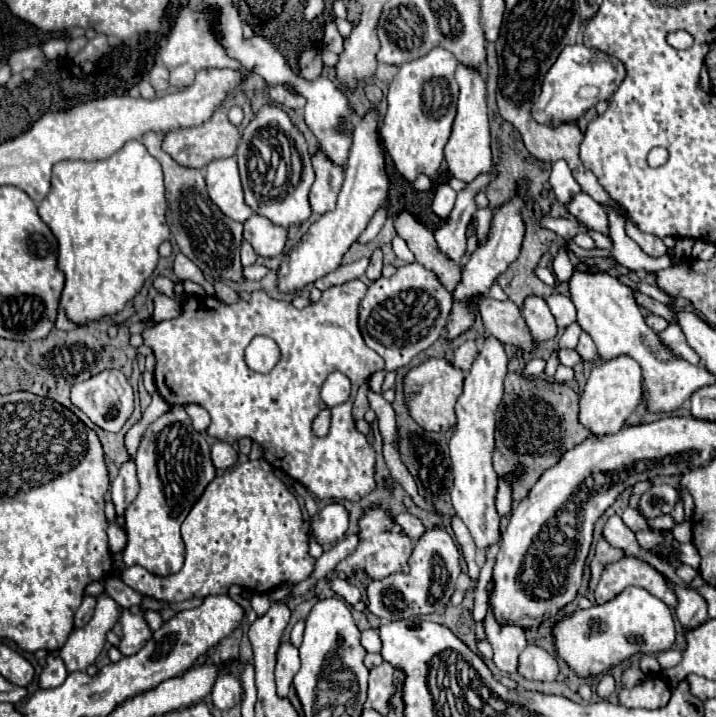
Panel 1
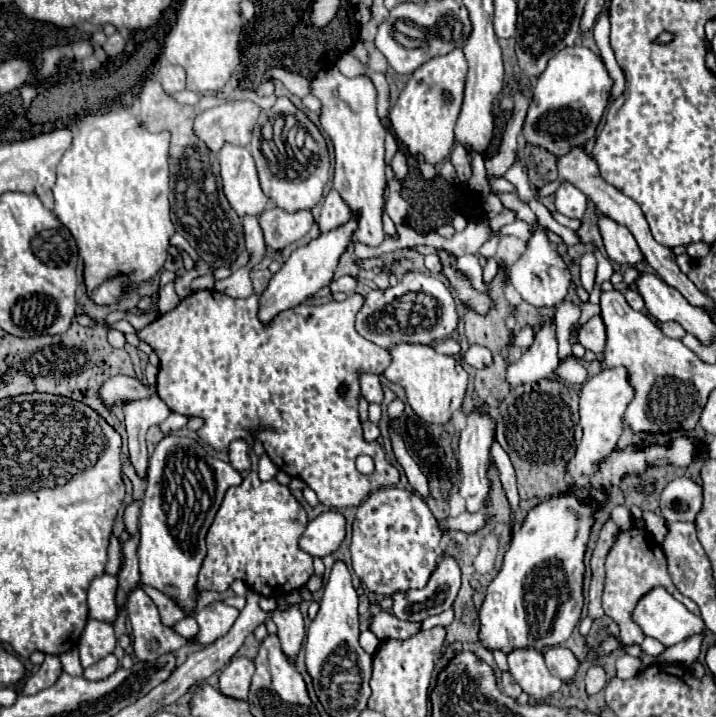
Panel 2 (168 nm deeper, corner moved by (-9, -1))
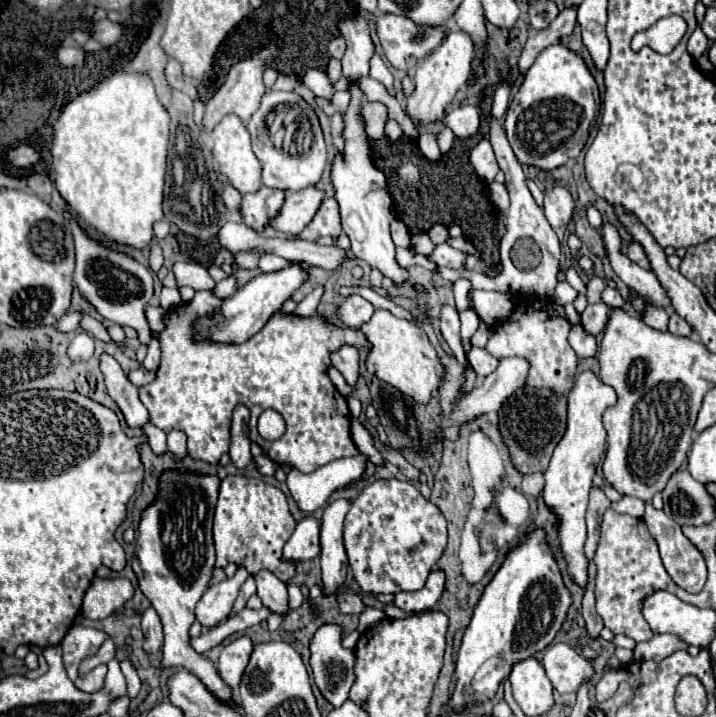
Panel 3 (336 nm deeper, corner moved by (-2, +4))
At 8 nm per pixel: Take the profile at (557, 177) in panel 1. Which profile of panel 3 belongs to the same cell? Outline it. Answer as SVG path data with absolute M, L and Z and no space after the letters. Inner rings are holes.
M555 186L545 194L543 210L545 210L545 216L553 228L567 226L575 212L575 200L567 188Z

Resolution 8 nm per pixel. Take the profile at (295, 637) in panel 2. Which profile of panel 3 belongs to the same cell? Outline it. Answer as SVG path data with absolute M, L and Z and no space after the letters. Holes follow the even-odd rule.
M259 572L255 576L257 582L257 596L261 598L263 606L269 608L273 614L287 616L289 612L289 596L287 596L287 584L277 580L271 572Z

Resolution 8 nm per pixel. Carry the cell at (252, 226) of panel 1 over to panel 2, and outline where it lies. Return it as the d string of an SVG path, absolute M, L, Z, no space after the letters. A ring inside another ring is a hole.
M274 207L262 213L260 217L260 227L264 231L266 245L274 251L280 251L290 243L298 241L300 237L304 237L312 225L314 225L312 211L306 211L306 209L288 213L280 207Z

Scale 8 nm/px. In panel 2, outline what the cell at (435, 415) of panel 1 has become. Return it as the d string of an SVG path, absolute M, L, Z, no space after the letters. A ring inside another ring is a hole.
M400 343L390 349L392 363L384 371L384 377L392 383L398 383L406 391L406 399L414 413L422 417L428 423L440 423L444 425L454 411L462 407L462 399L468 385L468 373L456 361L448 355L438 355L430 345L412 345L412 343Z

